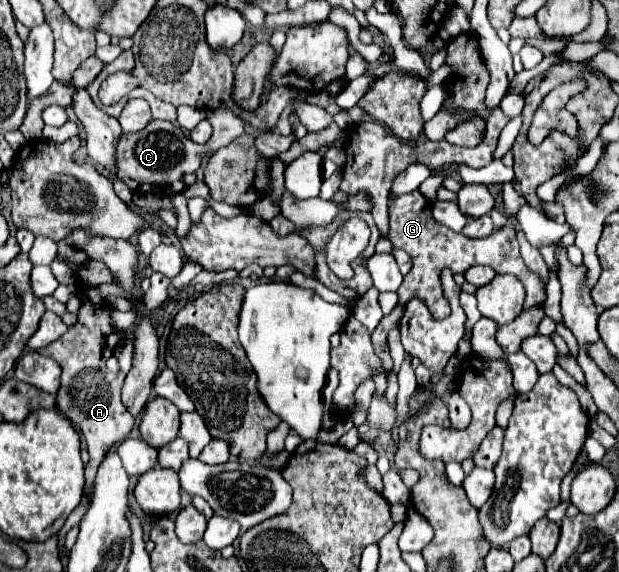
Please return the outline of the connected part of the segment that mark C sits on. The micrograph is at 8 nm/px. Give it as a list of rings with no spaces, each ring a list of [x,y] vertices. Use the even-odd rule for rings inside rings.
[[[216,109],[208,113],[208,121],[214,127],[214,133],[210,137],[208,143],[204,145],[194,145],[186,139],[186,133],[176,127],[170,121],[156,121],[152,119],[150,125],[138,133],[126,133],[120,137],[118,149],[116,149],[116,165],[118,165],[118,173],[116,177],[120,181],[124,181],[130,191],[138,193],[138,195],[176,195],[182,193],[186,189],[184,185],[184,175],[186,173],[196,173],[196,169],[200,167],[200,161],[212,153],[216,153],[218,149],[226,147],[232,139],[236,139],[238,135],[244,133],[244,121],[240,121],[232,111],[228,109]]]

